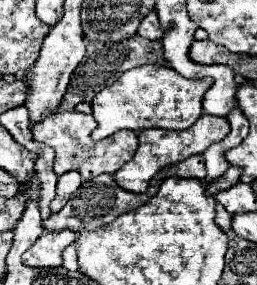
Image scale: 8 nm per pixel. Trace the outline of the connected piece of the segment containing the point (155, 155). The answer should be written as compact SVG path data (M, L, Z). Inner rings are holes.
M202 114L194 126L186 128L186 130L178 130L178 132L170 132L170 130L162 130L162 128L148 128L148 130L142 130L138 134L138 140L140 140L140 146L134 154L134 158L130 162L126 162L116 174L114 174L114 180L118 182L120 188L128 190L128 192L146 192L152 176L162 170L164 166L168 164L178 164L182 160L186 160L188 156L194 156L194 154L202 154L210 144L222 140L226 134L230 132L230 124L226 118L218 118L218 116L210 116L210 114Z

